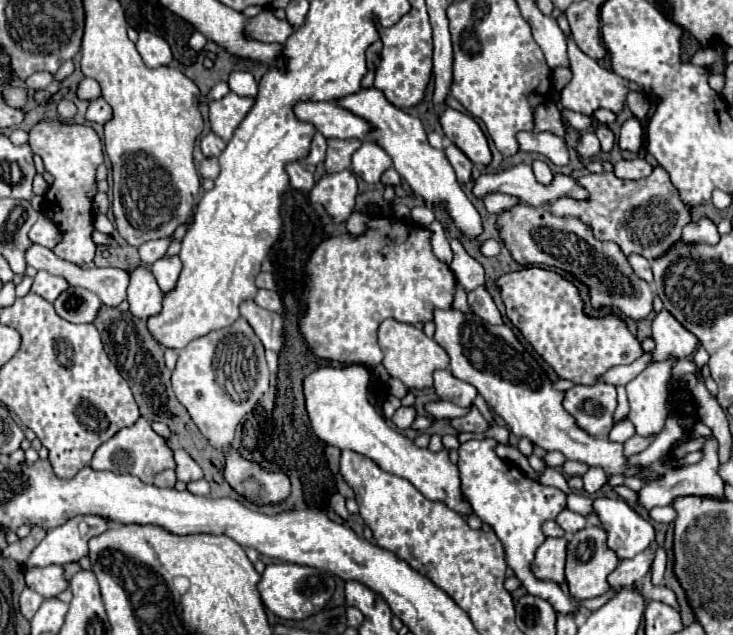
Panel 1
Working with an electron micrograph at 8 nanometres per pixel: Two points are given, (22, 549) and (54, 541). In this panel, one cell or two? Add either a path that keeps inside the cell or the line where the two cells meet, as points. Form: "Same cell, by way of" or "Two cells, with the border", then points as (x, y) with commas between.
Two cells, with the border (24, 565), (28, 562), (31, 552), (39, 545), (39, 542), (43, 540), (44, 535), (46, 535), (46, 531)

